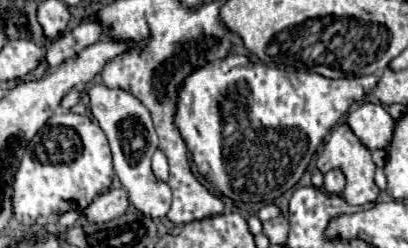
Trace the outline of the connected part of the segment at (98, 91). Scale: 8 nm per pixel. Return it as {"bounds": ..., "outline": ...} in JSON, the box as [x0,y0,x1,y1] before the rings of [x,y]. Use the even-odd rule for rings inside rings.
{"bounds":[89,84,171,218],"outline":[[[97,84],[89,92],[91,98],[91,114],[99,122],[101,130],[109,138],[109,146],[113,152],[113,166],[129,194],[129,202],[151,218],[163,218],[171,206],[171,188],[167,182],[161,182],[153,176],[151,156],[157,150],[157,134],[151,122],[147,108],[125,90],[109,90],[103,84]]]}

